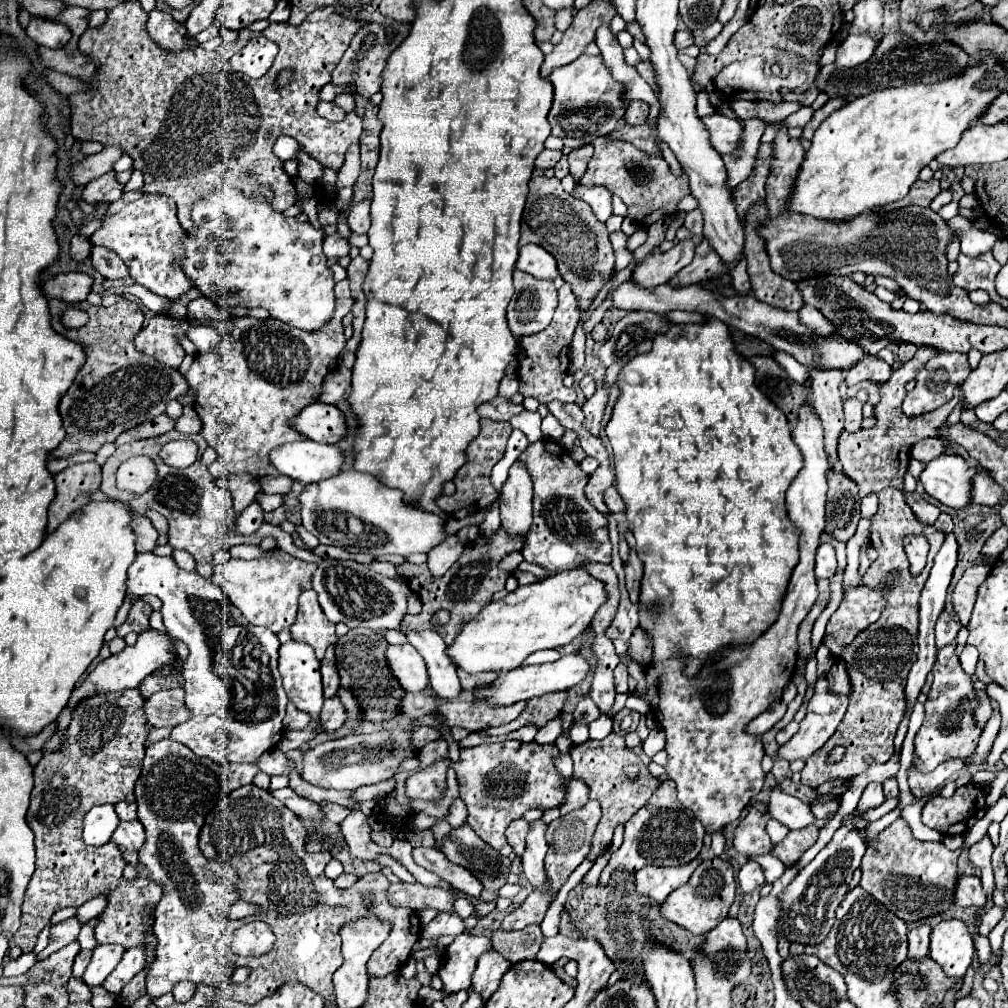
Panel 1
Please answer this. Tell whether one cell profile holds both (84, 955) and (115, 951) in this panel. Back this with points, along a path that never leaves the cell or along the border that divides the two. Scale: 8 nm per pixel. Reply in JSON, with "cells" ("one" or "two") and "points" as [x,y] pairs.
{"cells":"two","points":[[82,978],[82,975],[84,975],[86,969],[88,968],[88,965],[90,964],[93,955],[93,950]]}

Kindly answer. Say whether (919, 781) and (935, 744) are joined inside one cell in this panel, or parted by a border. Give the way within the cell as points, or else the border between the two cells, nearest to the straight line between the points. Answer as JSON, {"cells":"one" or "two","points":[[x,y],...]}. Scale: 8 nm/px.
{"cells":"two","points":[[915,764],[919,766],[919,770],[930,772],[933,771],[940,763],[943,763],[943,760],[948,760],[955,757],[965,759]]}

